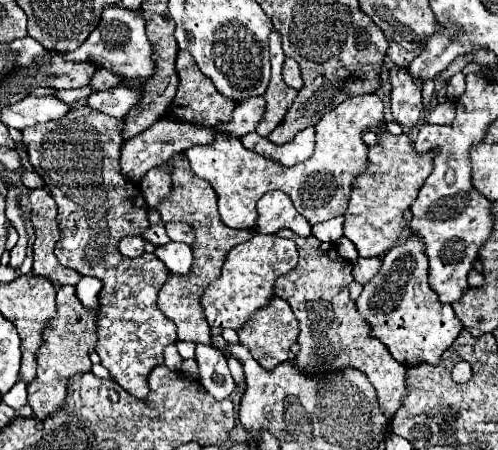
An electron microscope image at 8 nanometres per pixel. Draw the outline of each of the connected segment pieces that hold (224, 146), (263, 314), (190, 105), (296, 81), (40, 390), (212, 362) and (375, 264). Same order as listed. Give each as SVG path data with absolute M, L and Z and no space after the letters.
M369 94L347 100L345 104L333 108L333 112L325 114L315 126L317 146L313 156L291 168L285 168L243 148L241 140L223 134L217 134L211 144L189 148L185 154L191 162L193 174L213 186L219 198L219 216L225 226L251 230L257 220L255 204L265 192L271 190L287 192L299 214L305 216L311 226L315 226L317 222L341 216L347 210L349 184L353 182L353 176L357 176L357 172L365 170L367 160L367 144L361 140L361 132L365 128L377 130L381 124L383 102L375 94Z
M273 298L267 306L259 308L259 310L241 326L241 330L237 330L239 342L249 348L251 356L253 356L267 372L271 372L277 364L287 362L287 354L289 354L291 346L297 342L297 332L299 332L297 318L293 316L289 304L285 304L285 300L281 300L281 298Z
M181 50L177 56L177 76L179 76L179 88L177 88L177 96L173 100L173 110L169 106L167 116L171 116L173 120L177 120L177 116L183 116L183 120L191 120L199 126L217 126L217 124L225 124L229 122L235 102L231 98L225 98L221 92L217 92L217 88L213 86L213 82L207 76L201 76L201 70L197 68L193 56L189 56L189 52Z
M285 58L283 64L283 80L289 88L293 90L301 90L301 72L297 68L297 62L293 58Z
M61 286L57 290L57 312L49 320L47 328L41 332L43 342L37 350L37 378L27 384L27 394L29 394L27 402L31 404L35 418L43 420L51 412L63 408L67 396L67 380L77 372L91 370L89 350L95 348L95 340L97 340L95 324L97 324L97 316L81 306L81 302L75 296L75 288Z
M197 344L195 360L199 364L199 380L205 386L205 390L213 394L217 400L227 398L235 388L233 376L227 366L227 358L213 346Z
M359 256L353 262L353 278L355 278L355 282L365 284L365 280L371 280L377 274L379 266L381 266L379 258L375 258L375 256L373 258L361 258Z

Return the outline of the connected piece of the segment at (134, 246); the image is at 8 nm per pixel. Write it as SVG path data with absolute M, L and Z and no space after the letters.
M125 236L123 240L119 240L119 252L127 258L141 256L143 246L145 246L145 240L141 236Z

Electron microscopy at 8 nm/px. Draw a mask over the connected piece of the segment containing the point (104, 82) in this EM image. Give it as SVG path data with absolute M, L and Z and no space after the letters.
M99 68L99 72L91 80L91 86L93 86L93 90L99 92L99 90L111 90L119 82L121 82L121 76L119 74L113 74L113 72L105 70L105 68Z

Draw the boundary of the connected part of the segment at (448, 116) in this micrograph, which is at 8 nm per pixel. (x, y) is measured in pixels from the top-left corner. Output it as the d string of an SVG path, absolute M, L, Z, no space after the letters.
M445 102L445 104L437 104L435 108L431 108L425 122L429 122L429 124L451 124L453 116L455 116L453 104Z

